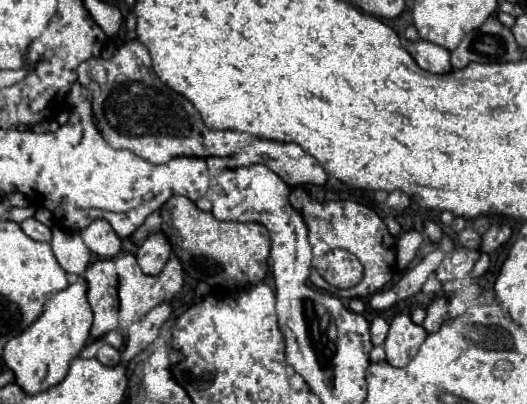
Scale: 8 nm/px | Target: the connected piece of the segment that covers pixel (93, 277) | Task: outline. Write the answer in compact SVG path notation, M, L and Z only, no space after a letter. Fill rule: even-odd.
M98 260L84 272L88 284L88 302L94 312L94 324L90 338L98 340L106 332L118 328L118 272L116 262Z

